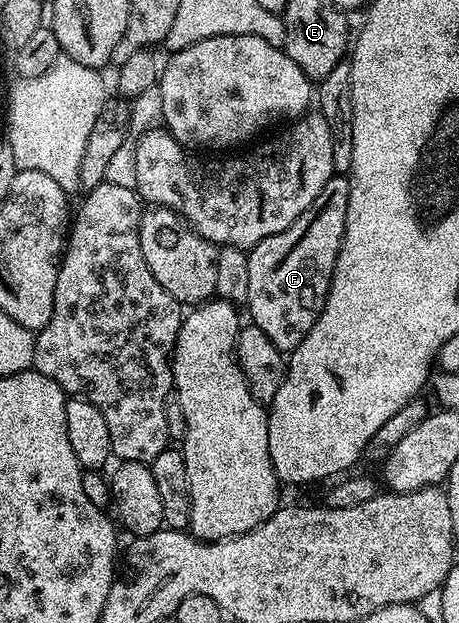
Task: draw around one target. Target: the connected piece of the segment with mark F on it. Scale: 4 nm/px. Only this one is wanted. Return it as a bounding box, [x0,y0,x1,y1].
[244,176,350,352]

